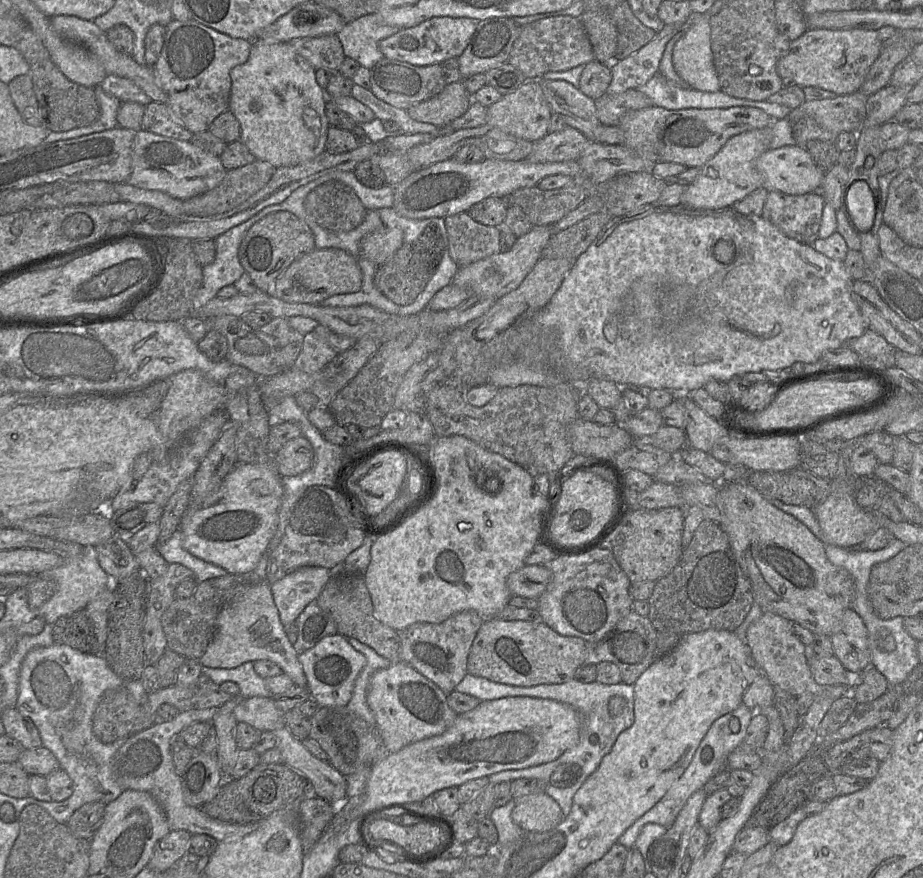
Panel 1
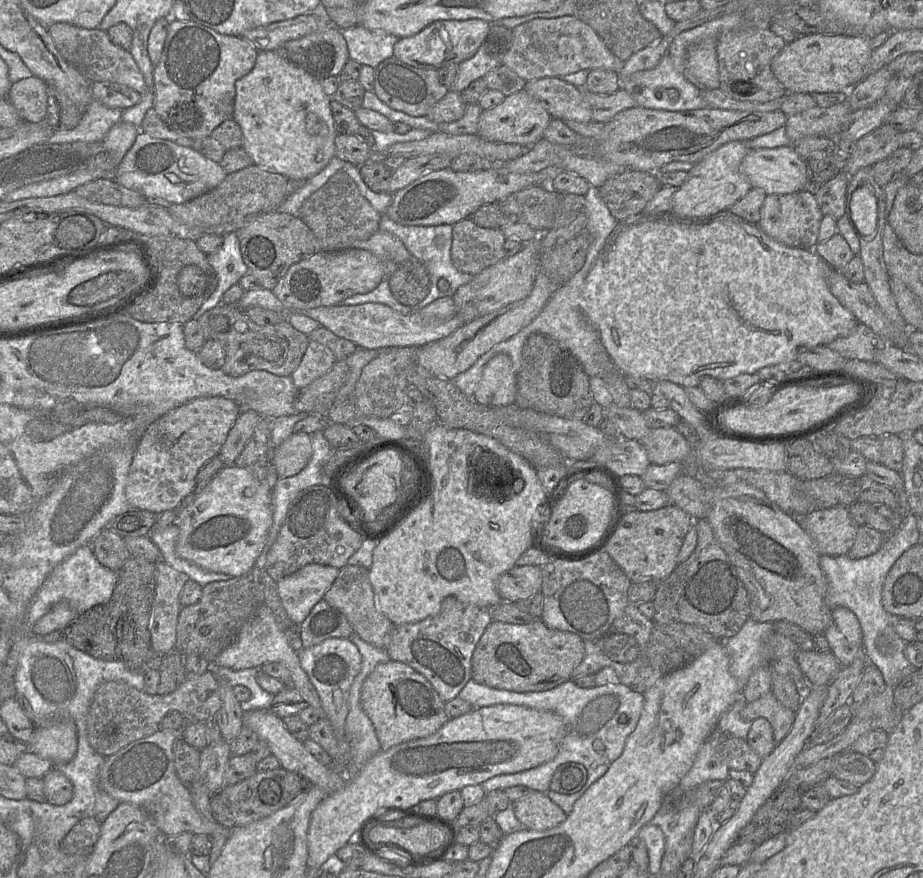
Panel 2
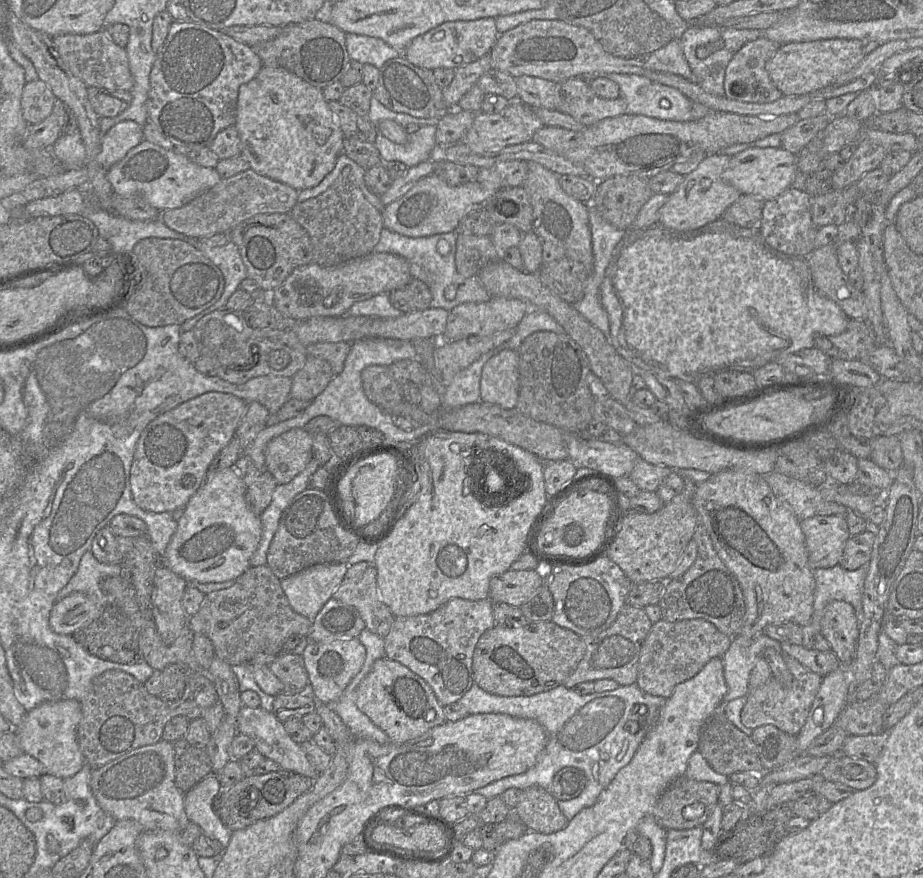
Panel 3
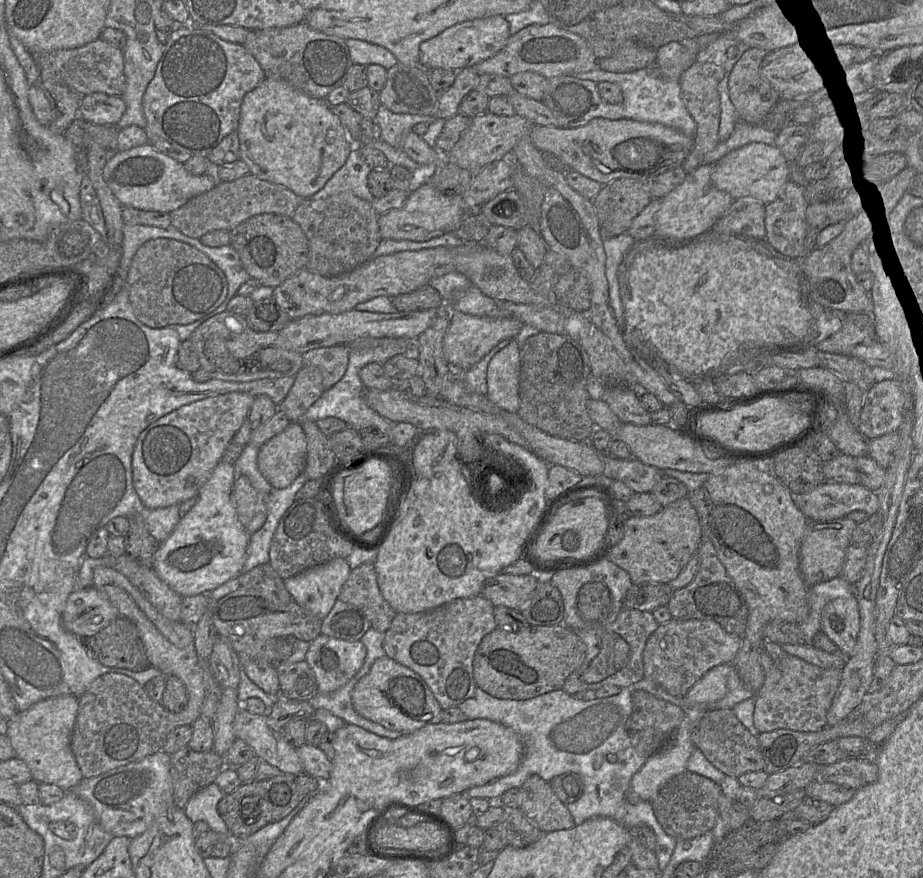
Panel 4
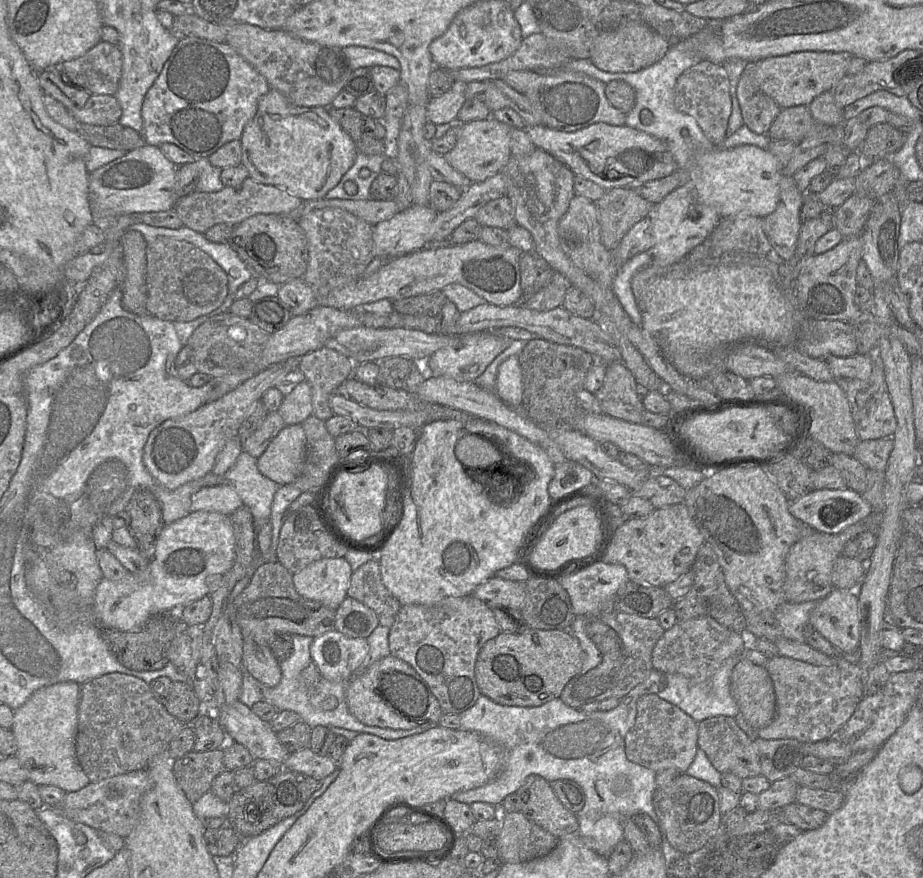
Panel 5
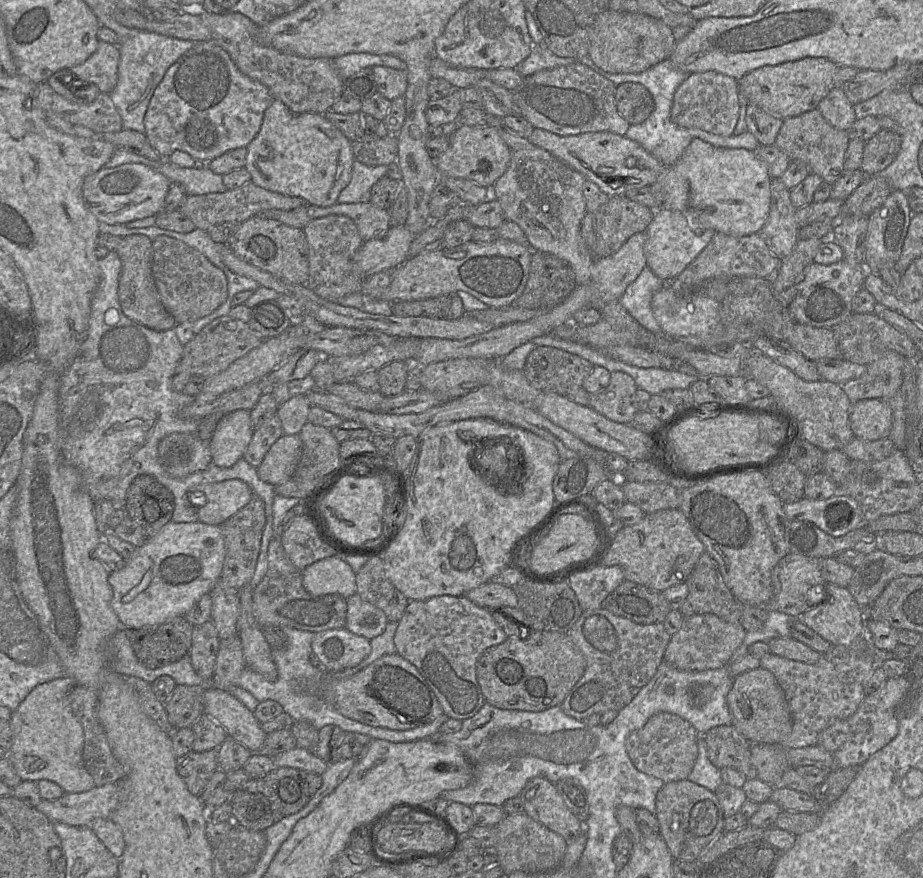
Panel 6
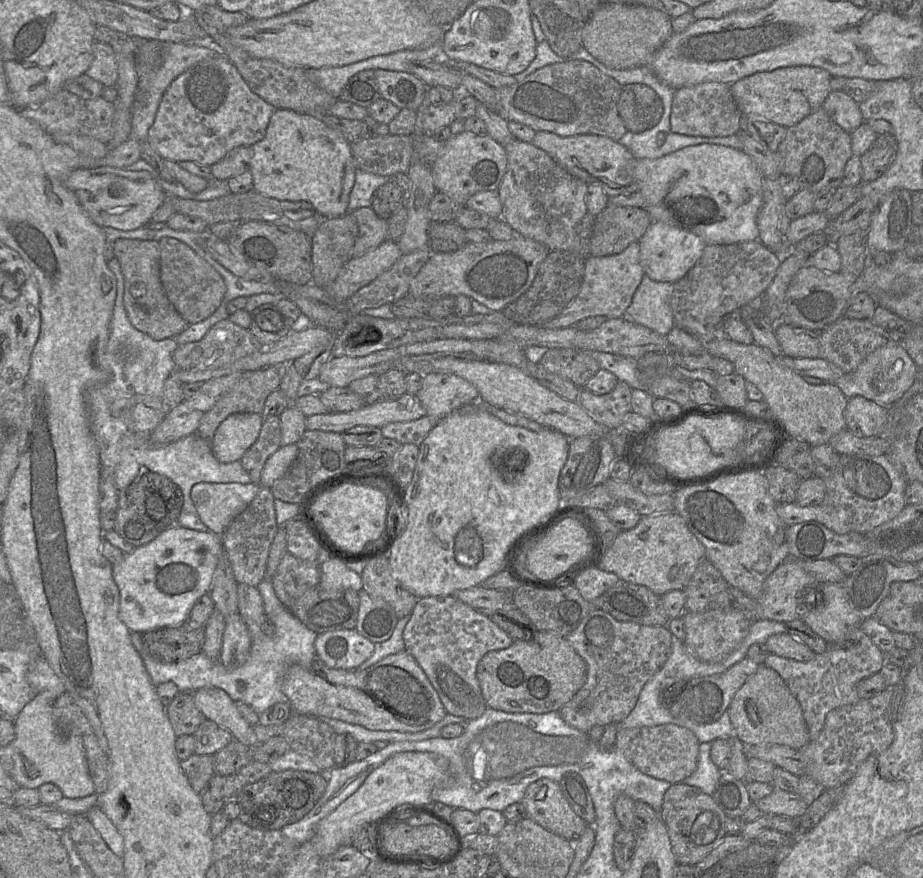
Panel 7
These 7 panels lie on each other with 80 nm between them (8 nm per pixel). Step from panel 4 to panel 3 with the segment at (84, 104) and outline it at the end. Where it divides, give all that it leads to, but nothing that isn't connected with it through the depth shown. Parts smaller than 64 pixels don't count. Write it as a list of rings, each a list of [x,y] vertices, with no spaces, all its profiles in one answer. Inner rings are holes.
[[[88,87],[88,97],[99,117],[115,117],[127,109],[132,101],[130,91]]]

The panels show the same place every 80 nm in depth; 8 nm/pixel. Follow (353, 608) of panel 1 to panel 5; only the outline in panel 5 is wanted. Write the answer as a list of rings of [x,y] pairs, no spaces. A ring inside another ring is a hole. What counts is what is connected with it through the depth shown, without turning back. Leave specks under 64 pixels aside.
[[[372,559],[352,571],[347,596],[375,611],[379,625],[391,627],[401,607],[381,579],[380,564]]]

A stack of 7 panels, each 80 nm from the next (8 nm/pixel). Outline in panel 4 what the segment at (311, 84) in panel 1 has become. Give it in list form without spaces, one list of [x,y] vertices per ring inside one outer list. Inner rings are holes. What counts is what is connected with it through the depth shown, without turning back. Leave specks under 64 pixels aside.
[[[266,76],[255,89],[244,96],[237,134],[240,159],[246,163],[250,173],[261,180],[285,186],[302,199],[309,199],[322,189],[333,174],[345,164],[356,146],[325,99],[311,97],[288,82],[270,76]]]

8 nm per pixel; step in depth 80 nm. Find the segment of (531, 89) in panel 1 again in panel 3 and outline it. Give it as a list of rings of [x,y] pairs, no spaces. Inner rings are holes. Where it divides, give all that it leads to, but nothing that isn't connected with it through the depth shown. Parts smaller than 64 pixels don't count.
[[[516,99],[510,101],[499,113],[484,111],[477,113],[471,128],[462,141],[476,154],[492,154],[505,147],[531,141],[534,134],[543,126],[534,109]]]

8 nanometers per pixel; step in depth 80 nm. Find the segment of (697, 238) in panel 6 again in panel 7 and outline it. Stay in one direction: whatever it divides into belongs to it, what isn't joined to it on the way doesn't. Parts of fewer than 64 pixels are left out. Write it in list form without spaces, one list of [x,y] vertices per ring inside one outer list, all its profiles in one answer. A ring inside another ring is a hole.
[[[652,221],[639,240],[640,264],[654,281],[675,283],[683,278],[702,256],[706,243],[696,234],[660,221]]]

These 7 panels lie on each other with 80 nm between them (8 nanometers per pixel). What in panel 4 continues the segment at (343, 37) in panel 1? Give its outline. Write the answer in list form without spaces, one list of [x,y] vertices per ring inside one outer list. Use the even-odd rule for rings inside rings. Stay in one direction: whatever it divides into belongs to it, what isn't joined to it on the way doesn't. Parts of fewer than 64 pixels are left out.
[[[346,39],[353,64],[380,65],[386,70],[397,63],[396,57],[386,48],[358,39]]]

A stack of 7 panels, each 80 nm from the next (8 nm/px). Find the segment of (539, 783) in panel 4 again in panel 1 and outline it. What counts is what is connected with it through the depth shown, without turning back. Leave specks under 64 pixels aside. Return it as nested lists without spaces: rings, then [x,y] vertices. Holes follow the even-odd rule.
[[[546,792],[516,799],[511,818],[525,832],[546,832],[563,821],[560,805]]]

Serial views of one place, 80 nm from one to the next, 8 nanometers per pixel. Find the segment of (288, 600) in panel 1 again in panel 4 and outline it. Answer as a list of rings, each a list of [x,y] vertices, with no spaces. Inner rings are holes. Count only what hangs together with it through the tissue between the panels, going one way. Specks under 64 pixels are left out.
[[[335,558],[284,579],[284,585],[301,607],[323,619],[333,608],[350,572],[346,559]]]

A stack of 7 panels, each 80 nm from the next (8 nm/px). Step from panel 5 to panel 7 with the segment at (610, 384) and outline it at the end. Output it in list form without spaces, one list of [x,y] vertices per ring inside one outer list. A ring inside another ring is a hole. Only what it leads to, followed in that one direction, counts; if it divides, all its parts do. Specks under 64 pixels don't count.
[[[618,381],[613,390],[603,395],[580,388],[577,402],[596,422],[610,429],[621,429],[626,414],[631,411],[631,396],[631,386]]]

